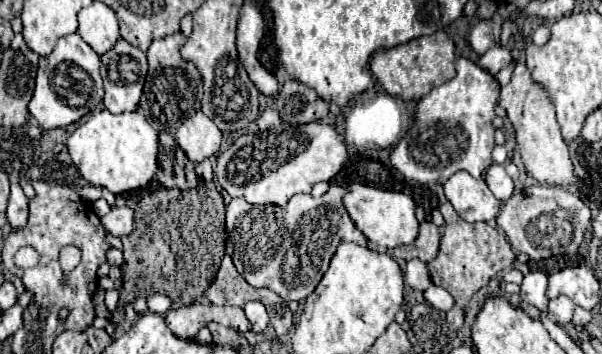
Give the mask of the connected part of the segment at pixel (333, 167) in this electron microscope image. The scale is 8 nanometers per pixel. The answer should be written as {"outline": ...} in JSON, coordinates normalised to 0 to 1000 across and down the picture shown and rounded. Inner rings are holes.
{"outline":[[[465,353],[445,370],[415,370],[362,438],[359,506],[382,556],[405,556],[422,579],[475,579],[495,545],[515,545],[532,511],[548,511],[578,455],[578,421],[558,353]]]}

